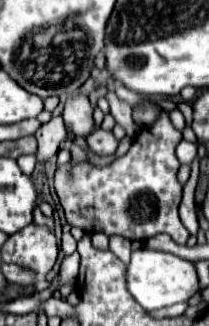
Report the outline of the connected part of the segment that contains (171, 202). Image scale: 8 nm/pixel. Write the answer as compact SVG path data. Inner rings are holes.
M162 112L152 126L136 136L128 154L110 166L96 168L86 160L76 162L74 158L58 166L54 188L68 224L86 234L104 232L106 236L122 236L130 242L144 242L156 234L168 234L176 244L186 244L190 234L178 216L182 186L176 178L180 168L176 146L180 140L182 134L172 126L168 112Z

